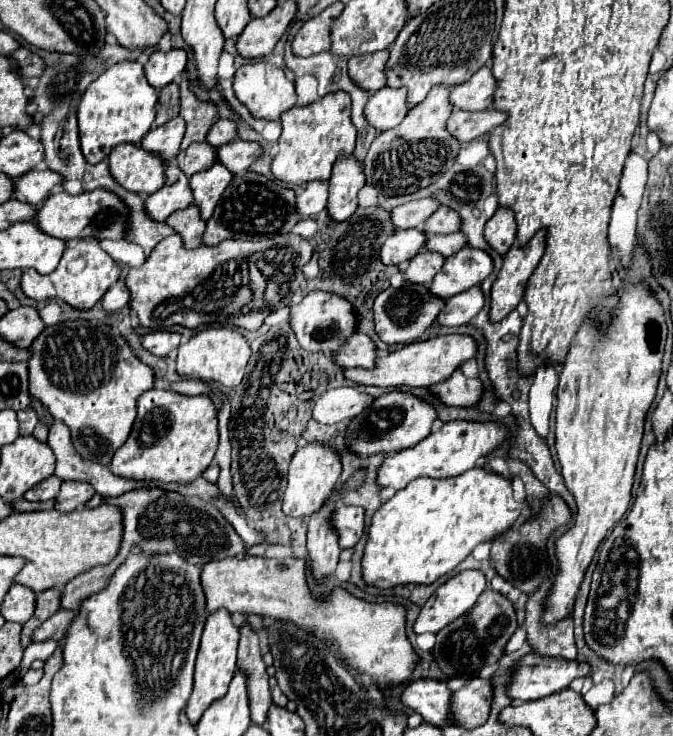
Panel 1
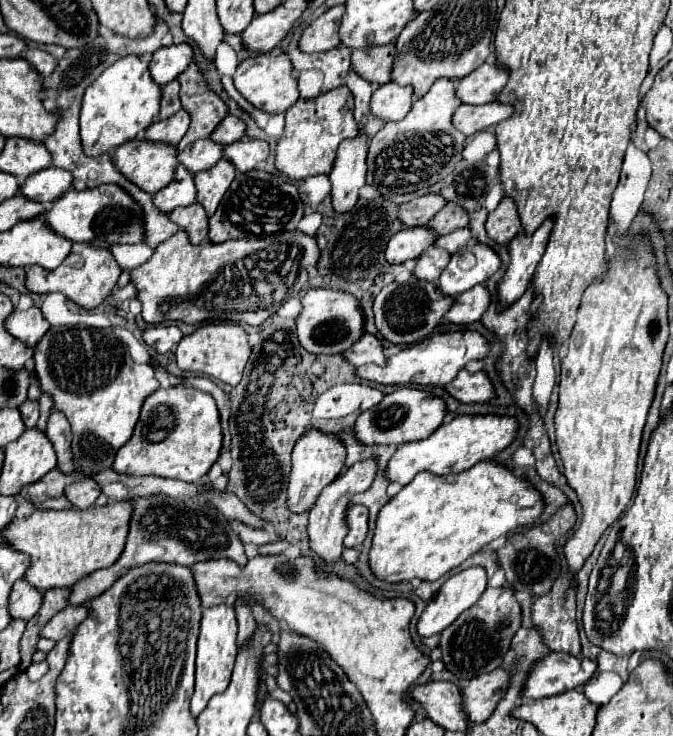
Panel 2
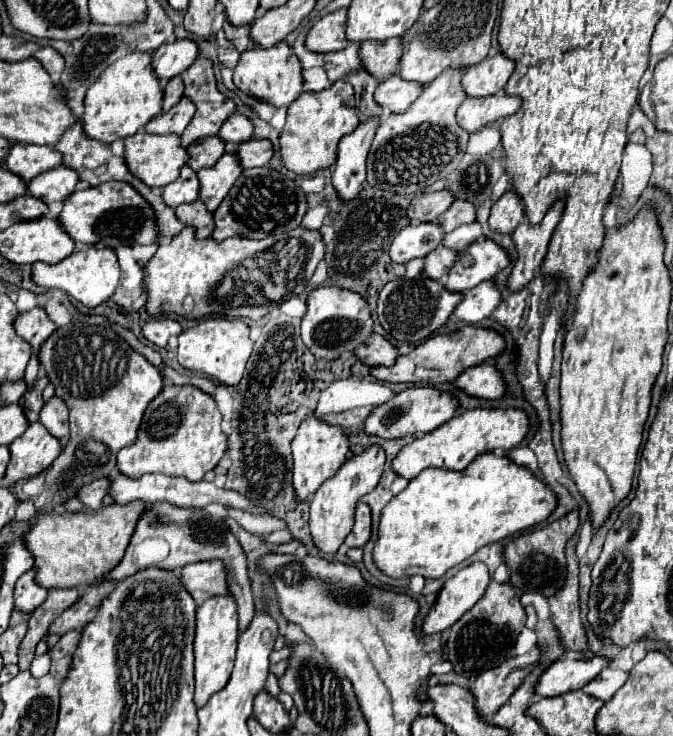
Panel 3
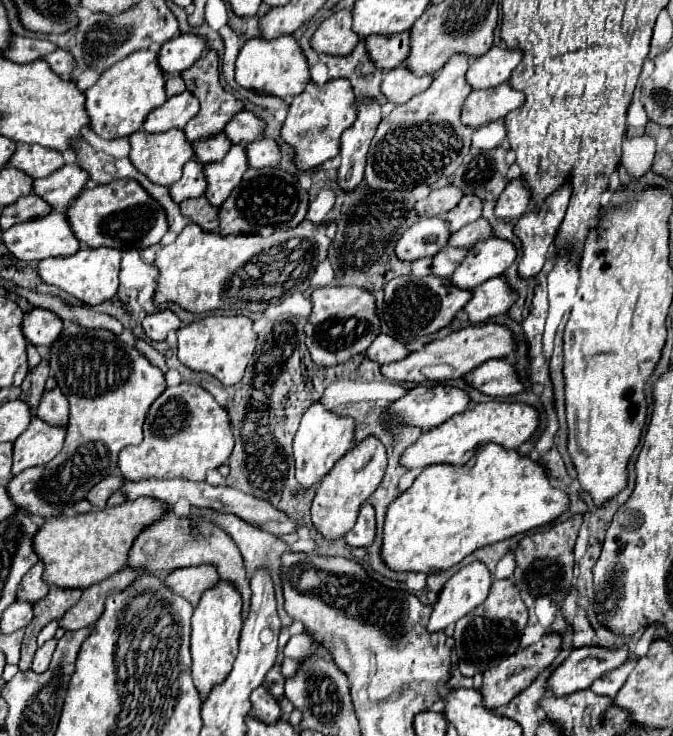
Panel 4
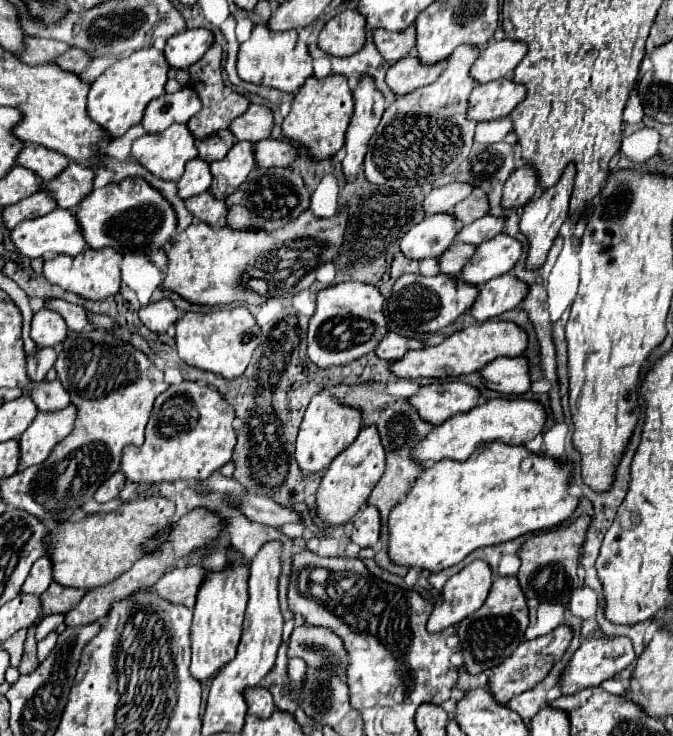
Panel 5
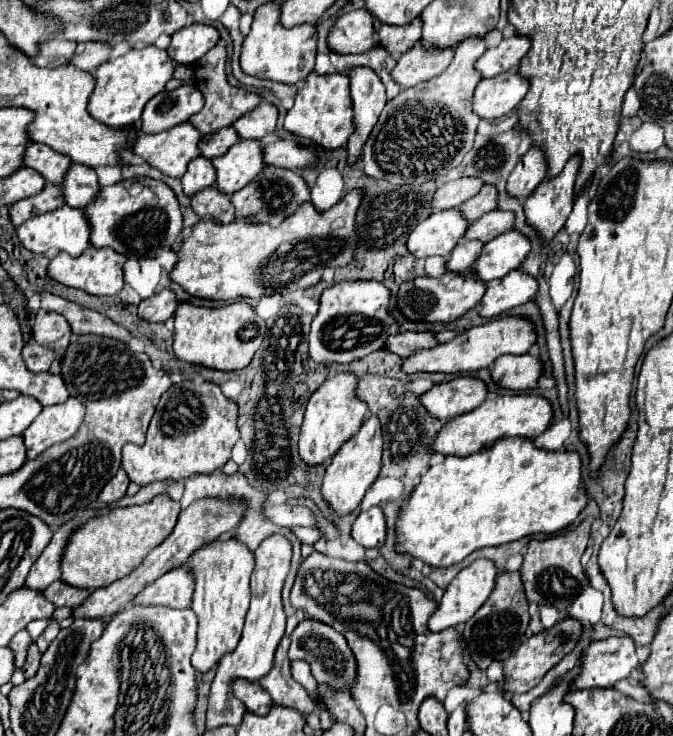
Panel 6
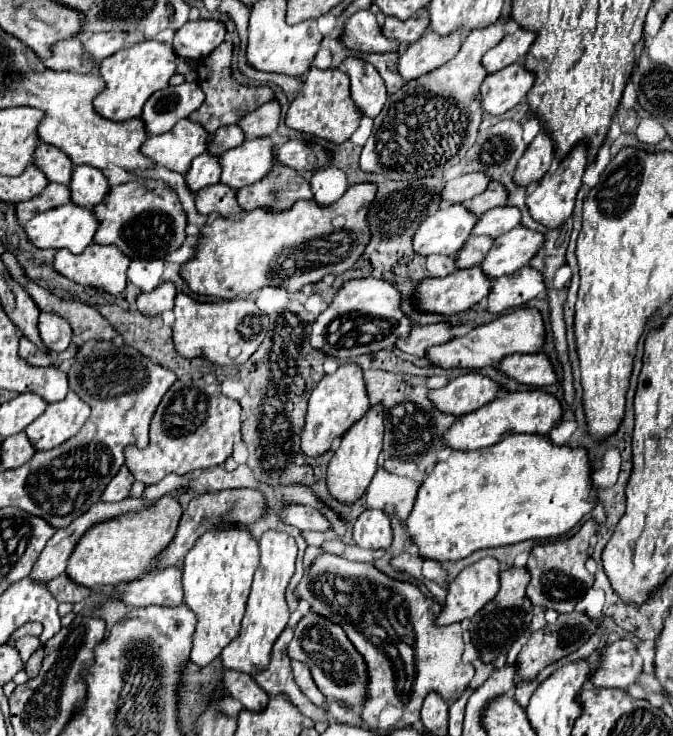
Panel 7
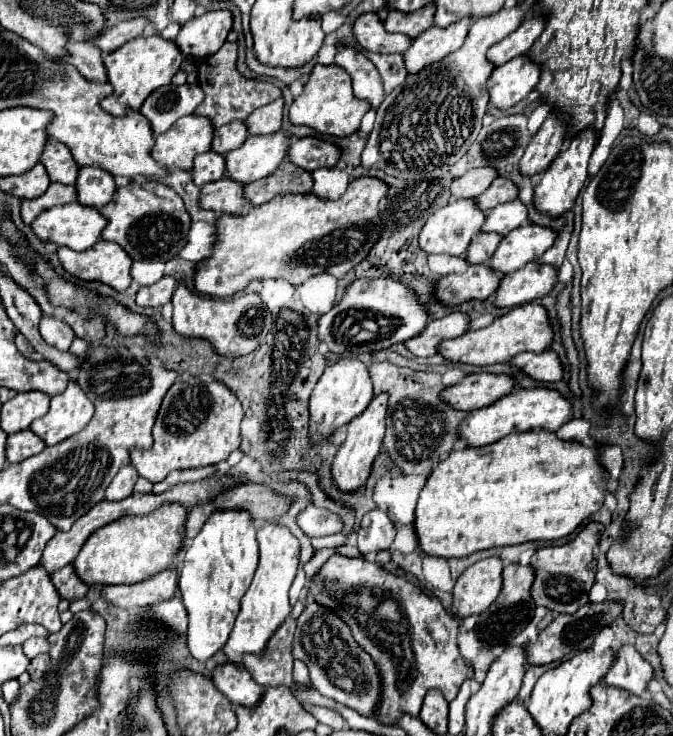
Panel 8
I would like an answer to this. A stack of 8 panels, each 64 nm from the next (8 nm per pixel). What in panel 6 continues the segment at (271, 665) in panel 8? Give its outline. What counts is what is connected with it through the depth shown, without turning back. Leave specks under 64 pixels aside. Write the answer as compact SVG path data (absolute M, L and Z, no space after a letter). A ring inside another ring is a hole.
M286 634L282 638L282 642L278 644L278 650L274 656L274 666L272 666L270 674L266 674L266 678L260 678L258 682L272 696L272 700L276 704L290 706L302 714L314 714L316 704L290 674L290 660L286 656L288 646L290 646L290 636Z

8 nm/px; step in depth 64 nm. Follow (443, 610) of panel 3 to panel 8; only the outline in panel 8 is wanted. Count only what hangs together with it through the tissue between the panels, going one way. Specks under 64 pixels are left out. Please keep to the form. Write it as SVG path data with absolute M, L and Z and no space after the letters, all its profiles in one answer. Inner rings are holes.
M492 556L484 558L462 572L454 584L454 614L470 616L482 614L490 608L502 588L502 560Z

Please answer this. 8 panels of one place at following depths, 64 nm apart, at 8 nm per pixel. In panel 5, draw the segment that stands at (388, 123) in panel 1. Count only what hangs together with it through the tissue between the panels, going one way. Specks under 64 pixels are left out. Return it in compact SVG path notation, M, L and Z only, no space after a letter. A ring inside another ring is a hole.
M410 54L402 58L402 62L396 62L390 66L386 74L386 82L398 96L402 96L402 94L408 94L410 90L432 84L442 74L444 66L446 66L446 60L436 62L434 66L422 66L422 62L418 62L418 56Z

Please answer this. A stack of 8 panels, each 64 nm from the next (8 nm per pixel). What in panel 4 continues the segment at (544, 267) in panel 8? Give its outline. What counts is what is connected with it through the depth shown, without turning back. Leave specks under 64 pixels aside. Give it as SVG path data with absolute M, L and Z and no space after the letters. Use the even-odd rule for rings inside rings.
M504 276L490 278L490 282L484 282L472 292L472 300L464 306L464 312L472 324L482 324L492 316L508 312L510 306L514 306L514 298L518 298Z

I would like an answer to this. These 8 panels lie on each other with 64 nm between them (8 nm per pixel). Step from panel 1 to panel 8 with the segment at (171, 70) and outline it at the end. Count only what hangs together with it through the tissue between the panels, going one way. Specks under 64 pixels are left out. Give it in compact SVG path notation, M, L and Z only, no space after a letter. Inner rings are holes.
M214 10L186 22L176 38L182 54L186 56L210 56L214 50L220 50L226 42L228 32L232 30L232 12Z

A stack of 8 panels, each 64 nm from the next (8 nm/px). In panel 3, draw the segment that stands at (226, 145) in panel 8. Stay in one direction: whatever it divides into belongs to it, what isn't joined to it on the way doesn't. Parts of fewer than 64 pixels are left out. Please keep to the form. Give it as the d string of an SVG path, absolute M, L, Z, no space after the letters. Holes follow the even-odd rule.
M210 136L204 140L192 142L186 150L190 154L188 166L192 166L194 170L200 170L200 168L214 166L218 162L218 158L226 152L226 144L218 136Z

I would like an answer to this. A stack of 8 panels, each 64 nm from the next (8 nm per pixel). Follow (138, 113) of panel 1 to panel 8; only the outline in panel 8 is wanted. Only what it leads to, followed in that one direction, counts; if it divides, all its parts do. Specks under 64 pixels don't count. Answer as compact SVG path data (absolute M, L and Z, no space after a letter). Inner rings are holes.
M158 34L132 38L130 42L116 48L104 58L108 82L112 84L114 94L102 100L102 108L114 116L124 116L126 108L138 110L152 90L170 84L170 78L180 70L180 62L182 62L182 52L172 40L166 40Z

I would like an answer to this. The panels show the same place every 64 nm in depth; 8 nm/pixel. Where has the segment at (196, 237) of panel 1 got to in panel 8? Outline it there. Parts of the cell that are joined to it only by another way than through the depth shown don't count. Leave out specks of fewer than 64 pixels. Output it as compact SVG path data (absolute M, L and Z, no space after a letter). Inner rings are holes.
M226 176L202 186L200 206L218 214L248 214L252 208L256 208L246 202L244 186Z

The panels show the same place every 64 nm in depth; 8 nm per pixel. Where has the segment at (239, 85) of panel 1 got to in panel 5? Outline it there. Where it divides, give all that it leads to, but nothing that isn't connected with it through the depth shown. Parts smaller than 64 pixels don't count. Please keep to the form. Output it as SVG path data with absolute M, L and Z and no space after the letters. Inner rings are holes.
M268 22L256 24L252 28L252 36L240 44L238 52L238 76L246 82L266 84L284 92L296 92L308 76L312 76L312 56L306 42L298 42L298 30L288 32L274 32L270 30Z

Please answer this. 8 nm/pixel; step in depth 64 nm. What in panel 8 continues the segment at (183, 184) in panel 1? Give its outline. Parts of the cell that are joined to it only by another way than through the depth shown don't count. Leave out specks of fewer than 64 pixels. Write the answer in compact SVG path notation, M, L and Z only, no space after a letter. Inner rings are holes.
M214 150L198 154L194 158L194 168L192 168L194 182L198 182L198 186L204 186L206 182L214 182L214 180L222 178L226 172L224 166L226 166L224 156L216 154Z

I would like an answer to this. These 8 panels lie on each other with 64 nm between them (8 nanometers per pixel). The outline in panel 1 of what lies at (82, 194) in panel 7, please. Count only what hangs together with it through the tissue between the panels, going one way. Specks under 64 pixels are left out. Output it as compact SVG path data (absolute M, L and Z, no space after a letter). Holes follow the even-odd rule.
M48 168L32 170L24 174L20 180L16 180L14 198L28 202L32 206L40 206L40 202L44 202L52 194L52 188L62 184L64 184L64 178L60 174L54 174Z

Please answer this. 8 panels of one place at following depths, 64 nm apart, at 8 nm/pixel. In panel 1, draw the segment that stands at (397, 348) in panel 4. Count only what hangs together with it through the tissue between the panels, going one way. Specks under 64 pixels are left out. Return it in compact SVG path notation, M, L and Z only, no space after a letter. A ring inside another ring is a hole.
M354 334L342 350L336 352L336 364L342 368L370 368L376 362L376 344L368 334Z

